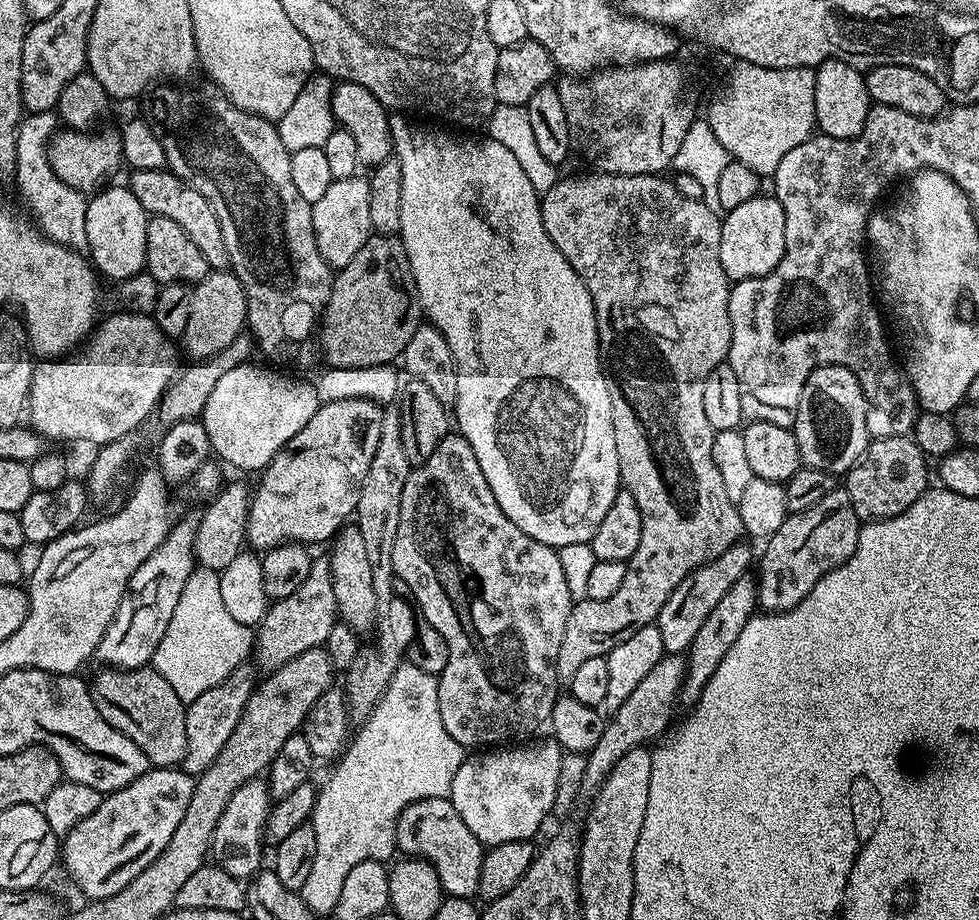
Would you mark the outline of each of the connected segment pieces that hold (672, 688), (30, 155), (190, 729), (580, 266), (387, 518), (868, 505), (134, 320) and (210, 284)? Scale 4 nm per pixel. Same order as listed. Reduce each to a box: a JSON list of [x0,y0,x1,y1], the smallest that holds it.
[[582,654,688,790],[14,112,87,249],[182,663,258,778],[540,170,745,682],[342,406,417,722],[842,435,930,522],[26,310,176,446],[182,270,248,361]]

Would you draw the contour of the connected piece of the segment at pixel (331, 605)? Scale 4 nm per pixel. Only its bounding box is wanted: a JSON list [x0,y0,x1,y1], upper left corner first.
[254,559,337,673]

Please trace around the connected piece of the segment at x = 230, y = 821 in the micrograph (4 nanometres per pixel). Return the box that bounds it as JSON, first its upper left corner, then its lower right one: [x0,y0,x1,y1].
[211,778,271,879]

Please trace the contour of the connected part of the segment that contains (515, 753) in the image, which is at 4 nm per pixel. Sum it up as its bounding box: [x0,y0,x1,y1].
[450,739,562,846]

